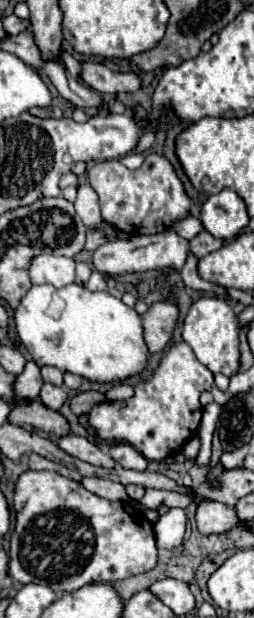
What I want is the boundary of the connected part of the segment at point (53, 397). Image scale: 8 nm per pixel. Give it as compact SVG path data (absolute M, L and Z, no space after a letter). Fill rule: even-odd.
M44 383L42 391L40 391L40 401L48 407L58 411L62 407L62 403L66 401L66 391L62 387L56 387L52 383Z

